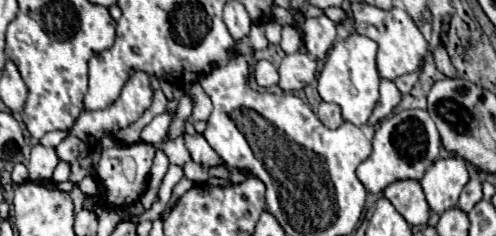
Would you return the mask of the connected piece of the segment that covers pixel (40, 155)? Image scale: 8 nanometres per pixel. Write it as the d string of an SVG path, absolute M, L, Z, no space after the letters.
M36 144L30 154L30 166L34 172L34 174L30 174L30 180L40 182L40 184L48 184L52 180L52 172L58 162L60 162L60 158L56 156L54 148L46 148L42 144Z

